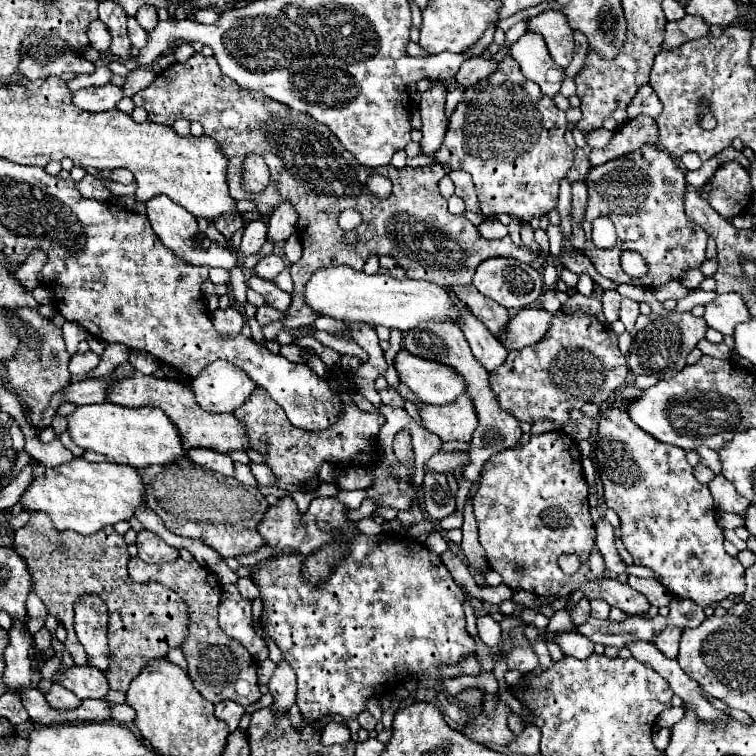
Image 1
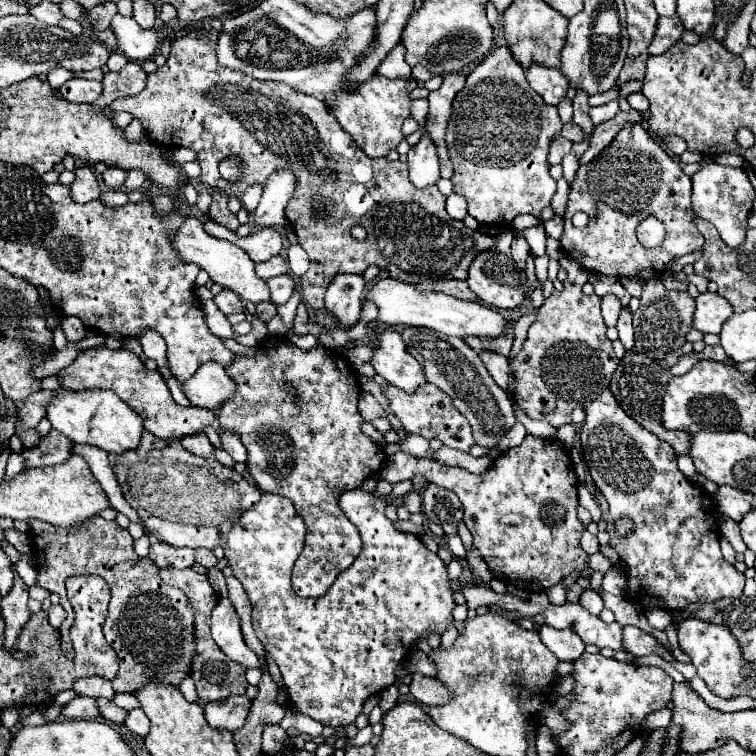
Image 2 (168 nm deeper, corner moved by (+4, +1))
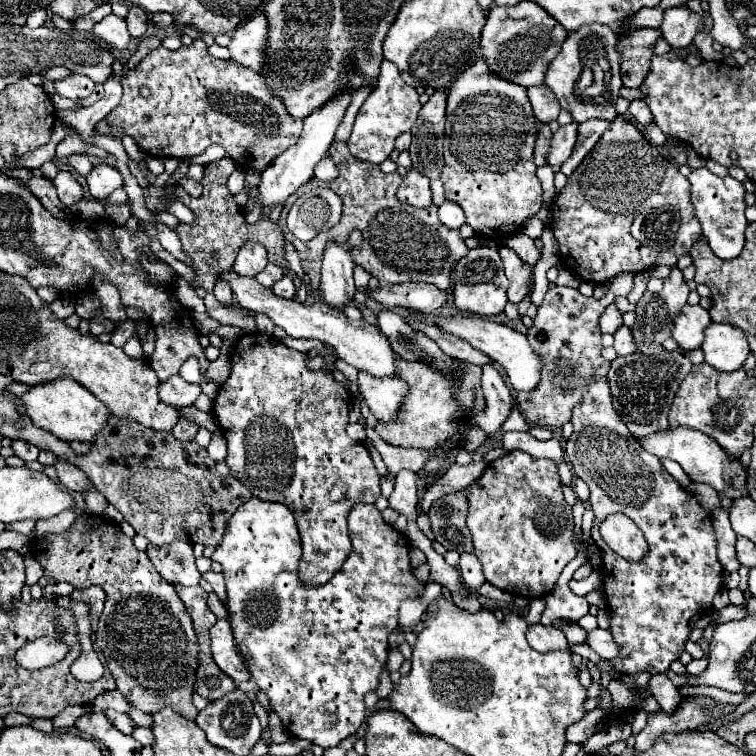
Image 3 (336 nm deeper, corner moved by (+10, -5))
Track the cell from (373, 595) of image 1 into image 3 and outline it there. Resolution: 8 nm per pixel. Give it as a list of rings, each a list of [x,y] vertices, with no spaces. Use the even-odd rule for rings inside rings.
[[[251,498],[245,504],[241,504],[241,508],[237,508],[237,512],[231,516],[227,532],[223,536],[223,542],[215,548],[211,560],[219,562],[223,566],[223,576],[225,576],[225,586],[227,586],[227,612],[229,612],[229,624],[231,624],[231,632],[235,636],[235,644],[239,648],[239,652],[243,654],[247,668],[251,672],[251,676],[255,678],[255,684],[269,696],[269,704],[273,708],[273,712],[279,714],[285,730],[295,736],[295,738],[305,738],[321,748],[333,748],[337,746],[341,740],[353,736],[359,726],[365,720],[365,704],[363,704],[363,696],[367,692],[377,690],[379,686],[379,676],[382,668],[387,662],[389,646],[388,636],[397,628],[397,612],[399,612],[399,604],[401,600],[409,600],[409,598],[419,598],[423,592],[423,582],[419,582],[417,578],[413,578],[411,572],[411,564],[409,564],[409,544],[407,538],[397,532],[391,524],[387,524],[381,518],[381,512],[371,506],[371,504],[361,504],[357,508],[353,508],[353,512],[349,514],[349,536],[351,536],[351,554],[347,556],[347,560],[343,562],[343,566],[339,568],[339,572],[333,574],[333,578],[321,586],[307,586],[301,582],[299,578],[299,558],[301,558],[301,540],[299,540],[299,532],[297,532],[297,524],[295,524],[295,516],[293,512],[279,502],[265,502],[259,498]]]

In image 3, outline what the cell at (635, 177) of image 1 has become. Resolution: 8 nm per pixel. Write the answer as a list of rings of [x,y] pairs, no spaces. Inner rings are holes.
[[[617,116],[611,126],[605,130],[601,140],[593,146],[593,150],[585,156],[585,160],[575,168],[575,172],[569,176],[567,186],[557,194],[553,202],[553,234],[559,242],[559,254],[561,254],[561,264],[575,272],[581,280],[585,282],[595,282],[603,284],[609,278],[613,278],[619,272],[645,272],[653,266],[673,266],[677,264],[679,256],[691,250],[691,246],[697,242],[701,236],[701,224],[695,216],[695,210],[689,200],[689,180],[681,176],[677,166],[667,160],[653,144],[645,140],[645,136],[633,126],[625,116]],[[673,204],[681,212],[681,226],[677,234],[677,244],[671,248],[671,252],[657,252],[651,250],[649,246],[639,244],[631,236],[631,224],[639,212],[645,212],[655,206],[667,206]]]

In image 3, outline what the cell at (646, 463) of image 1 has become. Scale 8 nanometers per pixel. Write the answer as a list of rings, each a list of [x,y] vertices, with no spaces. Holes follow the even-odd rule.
[[[591,378],[587,382],[587,390],[583,392],[581,402],[573,408],[571,424],[573,434],[565,444],[565,454],[573,466],[573,472],[587,482],[591,492],[589,504],[595,512],[591,538],[599,546],[603,558],[603,592],[611,610],[609,632],[613,634],[615,644],[619,646],[619,654],[611,658],[609,664],[621,674],[667,672],[671,662],[677,660],[685,650],[685,642],[689,640],[691,618],[697,614],[711,612],[713,596],[723,586],[723,570],[717,560],[717,538],[711,524],[711,516],[699,506],[695,496],[681,488],[681,484],[661,466],[657,456],[645,452],[641,444],[637,444],[635,436],[627,430],[619,414],[613,410],[607,378]],[[615,512],[629,516],[647,538],[649,554],[641,564],[629,564],[601,540],[599,524]]]

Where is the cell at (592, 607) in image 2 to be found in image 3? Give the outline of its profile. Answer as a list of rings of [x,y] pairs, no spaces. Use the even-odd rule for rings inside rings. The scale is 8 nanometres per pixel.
[[[561,572],[553,592],[545,596],[545,612],[541,624],[553,624],[553,620],[571,620],[577,622],[589,612],[589,602],[583,596],[577,596],[569,590],[569,580],[573,574]]]

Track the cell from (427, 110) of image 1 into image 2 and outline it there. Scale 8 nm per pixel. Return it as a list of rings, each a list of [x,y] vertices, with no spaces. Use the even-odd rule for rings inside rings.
[[[423,126],[423,136],[419,144],[411,146],[407,154],[407,166],[409,166],[409,178],[417,188],[433,186],[439,180],[439,156],[437,146],[429,138],[427,128]]]

